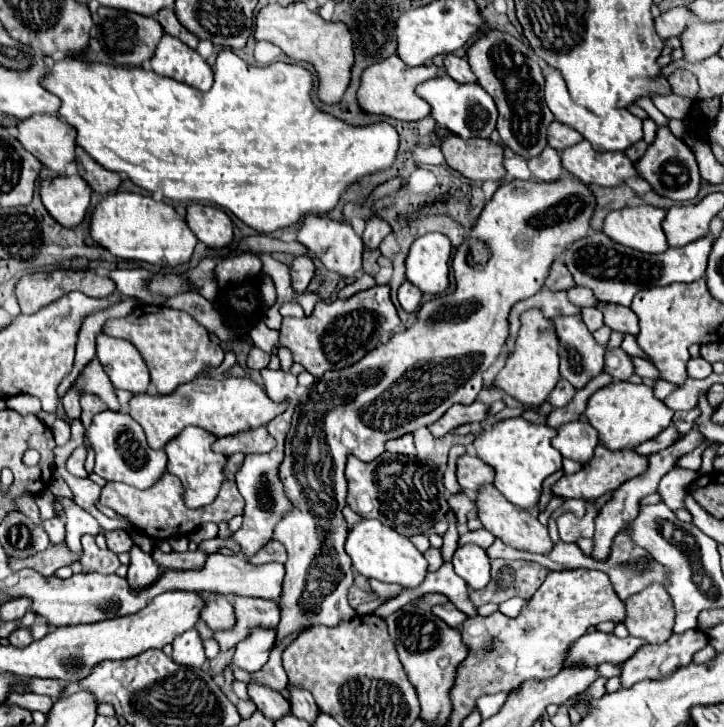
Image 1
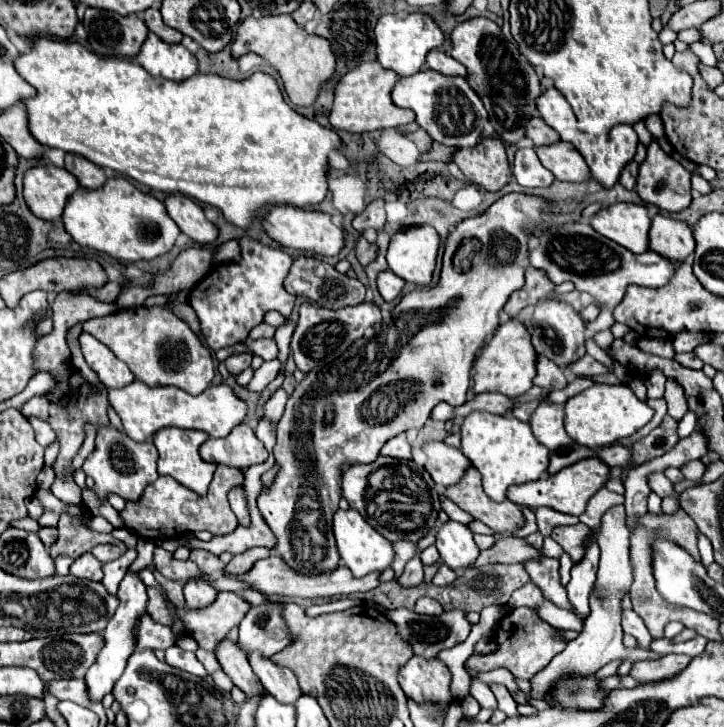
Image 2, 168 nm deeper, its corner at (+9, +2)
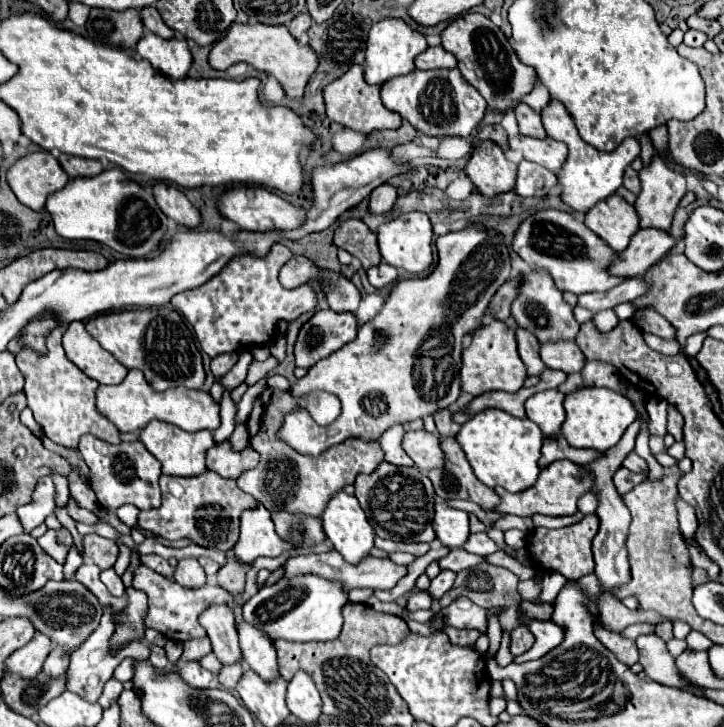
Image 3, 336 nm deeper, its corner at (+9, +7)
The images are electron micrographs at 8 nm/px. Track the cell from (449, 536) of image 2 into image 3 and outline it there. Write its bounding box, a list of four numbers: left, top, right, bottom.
[432,503,470,549]

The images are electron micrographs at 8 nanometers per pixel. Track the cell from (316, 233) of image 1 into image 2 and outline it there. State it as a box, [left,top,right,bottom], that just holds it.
[262,206,344,256]

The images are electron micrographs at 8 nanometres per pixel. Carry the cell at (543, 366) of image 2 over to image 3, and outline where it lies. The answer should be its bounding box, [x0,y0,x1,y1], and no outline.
[516,329,546,375]

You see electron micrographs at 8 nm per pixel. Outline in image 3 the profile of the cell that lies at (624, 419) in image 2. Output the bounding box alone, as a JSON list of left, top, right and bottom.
[562,387,638,451]

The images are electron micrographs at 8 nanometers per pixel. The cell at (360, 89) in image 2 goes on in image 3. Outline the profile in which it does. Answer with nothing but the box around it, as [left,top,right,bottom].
[324,65,402,135]

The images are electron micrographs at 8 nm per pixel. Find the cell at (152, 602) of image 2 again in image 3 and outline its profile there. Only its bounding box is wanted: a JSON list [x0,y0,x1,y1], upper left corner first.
[134,565,234,641]

